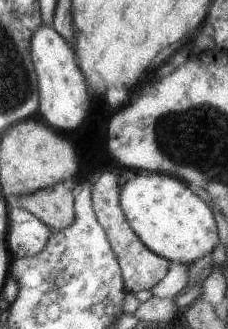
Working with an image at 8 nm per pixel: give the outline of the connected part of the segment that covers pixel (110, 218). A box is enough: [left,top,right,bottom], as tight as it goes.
[90,173,171,294]

